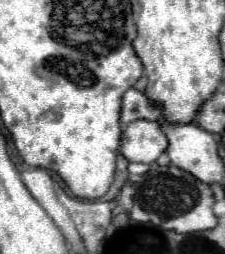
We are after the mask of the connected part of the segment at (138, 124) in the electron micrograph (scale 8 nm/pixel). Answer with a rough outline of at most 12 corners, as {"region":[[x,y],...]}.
{"region":[[133,121],[121,135],[127,161],[153,163],[169,141],[157,121]]}

